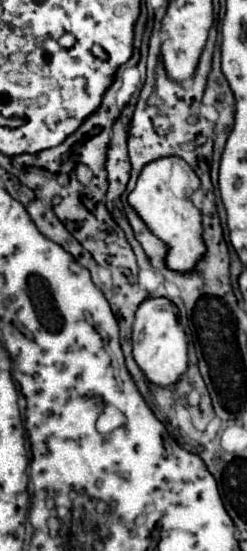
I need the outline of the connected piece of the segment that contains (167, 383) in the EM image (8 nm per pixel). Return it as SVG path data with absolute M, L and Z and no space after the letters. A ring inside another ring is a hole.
M163 297L145 299L135 315L133 323L133 357L139 369L145 373L147 381L157 387L173 387L181 375L187 371L187 339L185 331L177 321L175 305Z

